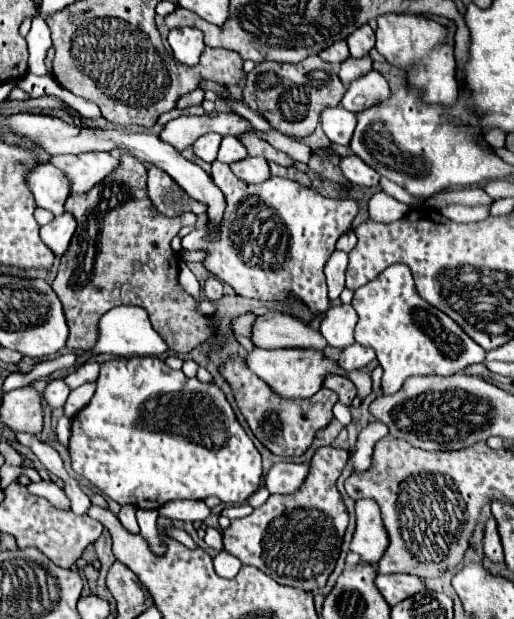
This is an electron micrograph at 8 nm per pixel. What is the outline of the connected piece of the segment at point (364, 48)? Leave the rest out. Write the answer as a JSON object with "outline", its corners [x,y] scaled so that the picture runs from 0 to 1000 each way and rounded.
{"outline":[[[704,40],[696,44],[677,63],[677,76],[681,76],[681,89],[685,92],[708,92],[720,86],[720,79],[728,76],[732,63],[728,63],[728,50],[720,40]]]}

